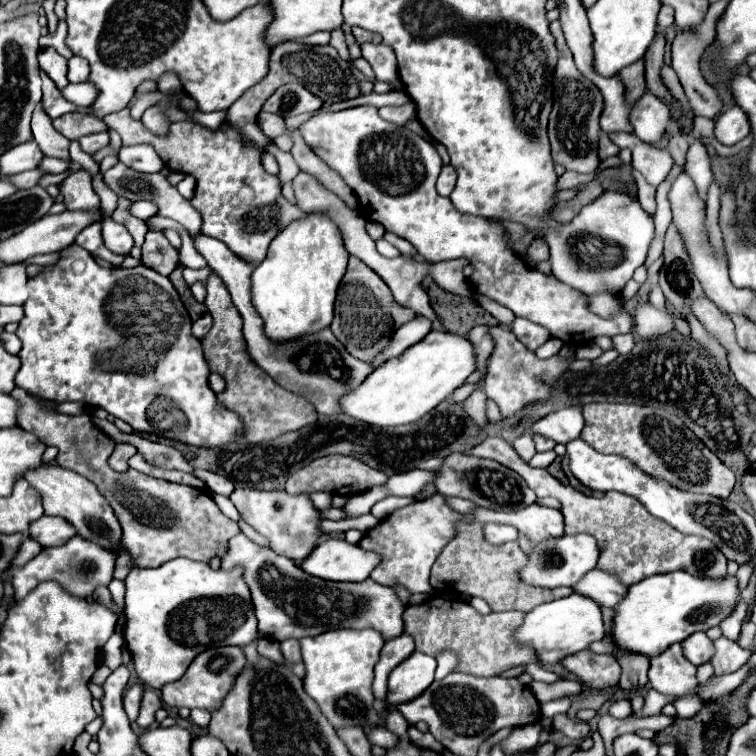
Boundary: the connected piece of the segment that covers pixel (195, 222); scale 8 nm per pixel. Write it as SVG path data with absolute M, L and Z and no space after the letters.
M118 162L116 166L112 166L110 170L104 172L104 182L110 190L114 190L118 196L128 198L128 200L152 200L154 204L158 204L158 214L178 220L180 224L184 224L184 228L190 234L198 234L200 232L200 214L192 208L192 204L188 200L184 200L180 196L180 192L162 176L162 174L142 174L136 172L128 166L124 166L122 162Z

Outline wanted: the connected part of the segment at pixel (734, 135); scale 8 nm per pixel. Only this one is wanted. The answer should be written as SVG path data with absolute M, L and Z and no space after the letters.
M732 106L724 114L716 116L716 120L714 120L714 136L724 146L738 144L740 140L744 140L748 136L748 132L750 132L748 116L744 116L744 112L740 112L740 108L736 108L736 106Z

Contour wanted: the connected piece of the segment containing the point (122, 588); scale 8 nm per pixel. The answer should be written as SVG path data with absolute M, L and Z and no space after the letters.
M112 580L112 584L108 586L112 592L114 602L120 606L120 610L124 610L124 594L126 594L126 584L122 580Z

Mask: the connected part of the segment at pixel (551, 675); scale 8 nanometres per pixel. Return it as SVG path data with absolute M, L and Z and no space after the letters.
M535 663L524 665L524 671L531 675L535 681L554 683L560 679L554 672L544 670L543 667Z

